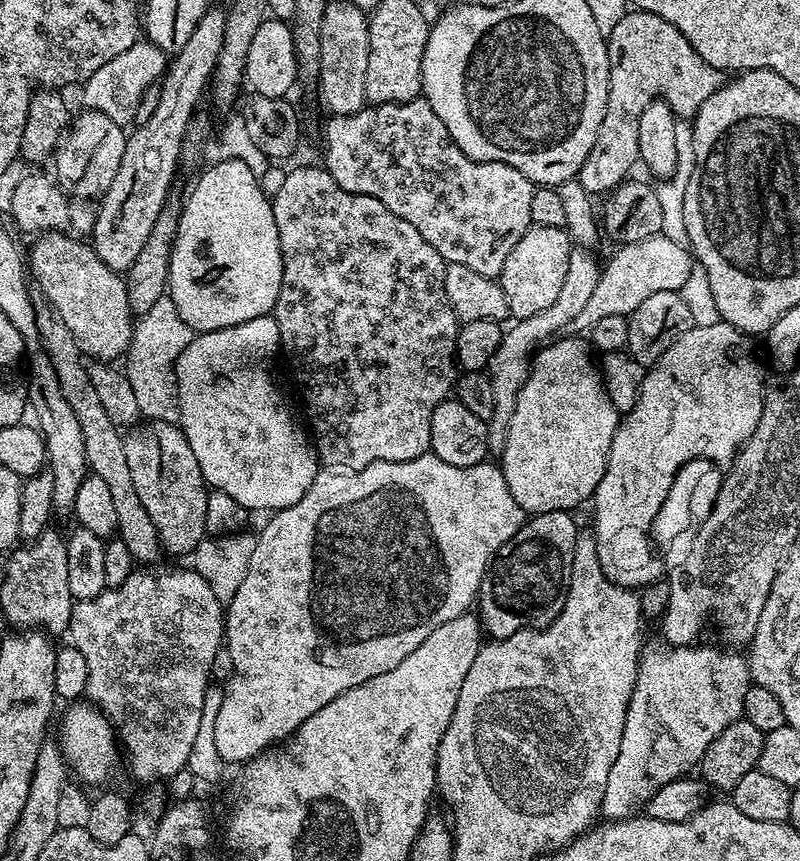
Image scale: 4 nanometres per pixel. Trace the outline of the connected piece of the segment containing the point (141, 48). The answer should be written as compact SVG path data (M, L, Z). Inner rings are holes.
M141 39L130 50L125 50L118 54L118 58L110 58L106 66L94 70L94 74L89 80L83 81L84 105L85 109L101 112L121 126L128 126L136 120L136 111L138 106L149 95L148 87L152 83L164 76L170 65L169 53L164 52L151 40ZM156 80L156 81L155 81ZM129 123L129 124L128 124Z

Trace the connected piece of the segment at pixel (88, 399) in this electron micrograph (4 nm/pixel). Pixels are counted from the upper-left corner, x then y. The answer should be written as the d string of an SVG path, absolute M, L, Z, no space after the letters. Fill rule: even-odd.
M47 306L36 309L38 334L44 342L44 352L50 358L54 370L58 374L58 386L62 386L62 394L66 402L70 402L70 410L74 410L78 418L78 426L82 429L82 438L86 442L86 458L91 475L102 478L114 501L114 511L118 514L116 527L118 538L129 547L133 561L140 566L152 566L162 556L160 531L150 522L150 514L146 514L146 506L138 498L138 490L134 490L134 477L130 474L130 465L126 462L124 436L117 424L106 414L105 407L97 397L93 383L88 377L85 357L76 343L74 334L66 330L66 326Z

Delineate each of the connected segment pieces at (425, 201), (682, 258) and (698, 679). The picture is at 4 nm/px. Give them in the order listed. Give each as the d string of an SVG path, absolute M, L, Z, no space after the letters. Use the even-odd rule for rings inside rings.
M423 98L405 104L365 106L358 114L332 116L329 121L324 128L322 164L342 190L378 198L386 210L410 222L448 264L470 266L470 270L478 270L483 276L499 277L510 250L518 246L518 238L533 227L530 218L532 181L509 164L471 160L450 138L446 126L442 126L442 118L434 114Z
M661 234L620 246L609 258L608 265L605 263L601 267L598 286L594 286L594 295L571 322L566 322L564 332L579 337L587 334L595 323L607 318L609 314L629 317L646 298L653 297L659 291L679 292L686 278L690 278L694 271L694 260L689 249L681 241L680 244L671 240L668 234Z
M701 646L663 647L653 652L645 651L640 657L640 668L636 672L634 690L626 710L622 746L618 750L618 758L614 758L614 766L610 766L610 778L606 778L606 790L600 803L599 815L609 821L629 819L639 809L636 807L647 805L660 787L687 777L706 754L706 746L710 746L726 726L744 714L744 699L748 685L752 683L752 675L747 659L736 653L739 651L723 652L720 648ZM652 724L660 728L660 733L653 740Z

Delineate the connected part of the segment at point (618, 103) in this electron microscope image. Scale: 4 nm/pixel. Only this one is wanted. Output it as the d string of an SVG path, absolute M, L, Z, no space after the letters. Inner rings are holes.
M641 10L625 11L624 17L614 26L612 32L607 33L608 61L610 62L610 82L608 83L608 97L606 98L606 110L602 118L602 126L598 126L598 138L594 138L594 146L586 158L586 162L580 167L578 179L585 192L607 193L616 187L629 175L628 167L637 163L640 155L638 146L638 122L642 110L650 106L654 100L664 100L672 108L677 117L695 117L697 110L722 87L721 69L710 66L690 46L690 42L678 29L666 18L658 18L658 14L650 14Z

